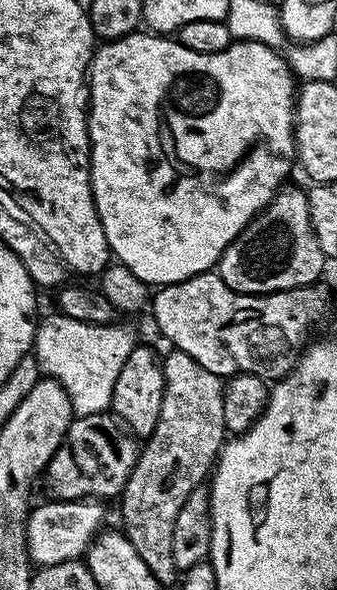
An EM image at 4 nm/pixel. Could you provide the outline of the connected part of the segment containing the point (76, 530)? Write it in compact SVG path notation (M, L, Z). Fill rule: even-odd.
M56 499L32 506L27 517L27 554L36 568L64 563L70 559L82 560L94 543L96 535L104 530L103 507L98 499Z

